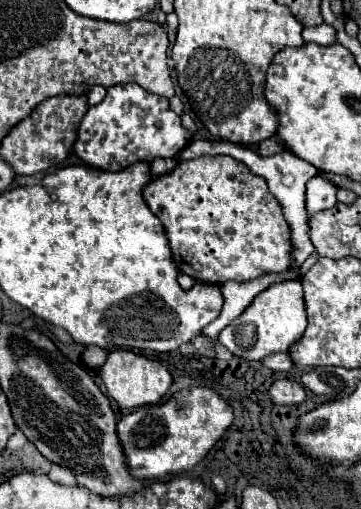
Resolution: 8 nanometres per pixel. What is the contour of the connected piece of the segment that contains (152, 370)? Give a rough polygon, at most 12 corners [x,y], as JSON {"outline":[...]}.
{"outline":[[113,350],[101,366],[127,410],[159,404],[171,386],[161,362]]}

